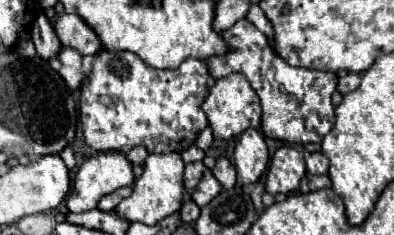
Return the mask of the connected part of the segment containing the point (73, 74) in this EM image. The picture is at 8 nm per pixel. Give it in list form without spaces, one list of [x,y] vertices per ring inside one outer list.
[[[62,48],[60,56],[50,60],[50,66],[64,78],[68,90],[80,88],[80,82],[84,80],[84,72],[82,72],[82,56],[76,50]]]

